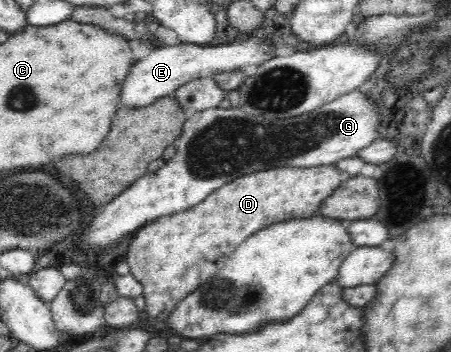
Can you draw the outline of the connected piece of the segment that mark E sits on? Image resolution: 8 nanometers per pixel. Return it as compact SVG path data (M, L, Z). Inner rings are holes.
M247 38L216 46L196 46L191 43L162 45L153 49L146 57L136 61L129 70L120 90L119 104L128 109L142 109L158 98L173 95L174 90L192 79L212 77L218 73L240 70L243 66L260 66L268 62L274 53L274 42L270 38Z

